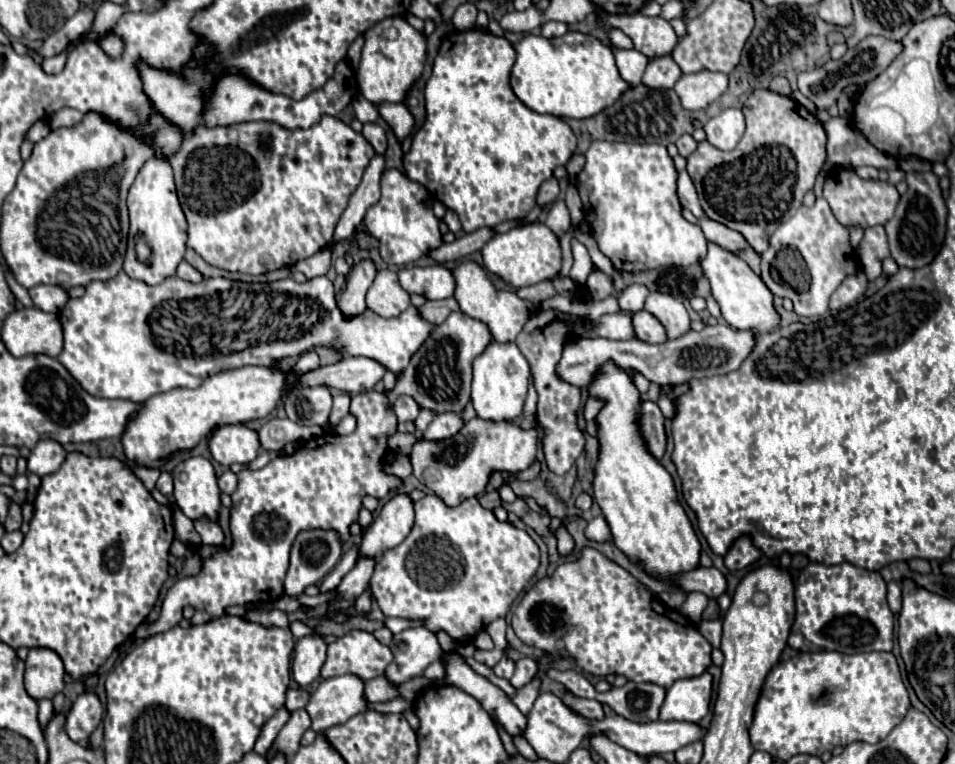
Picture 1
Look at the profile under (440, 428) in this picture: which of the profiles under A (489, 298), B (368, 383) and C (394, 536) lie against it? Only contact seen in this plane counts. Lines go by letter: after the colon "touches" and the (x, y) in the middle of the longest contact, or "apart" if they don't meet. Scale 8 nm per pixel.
A: apart
B: apart
C: apart

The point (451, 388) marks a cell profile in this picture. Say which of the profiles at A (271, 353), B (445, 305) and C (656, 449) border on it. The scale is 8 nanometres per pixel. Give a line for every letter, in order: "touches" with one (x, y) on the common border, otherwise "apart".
A: touches (417, 350)
B: touches (448, 316)
C: apart

